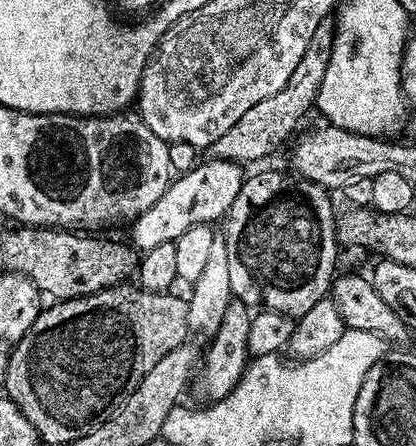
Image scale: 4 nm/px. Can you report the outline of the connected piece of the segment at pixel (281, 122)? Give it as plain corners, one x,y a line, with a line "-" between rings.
332,19
319,22
315,34
311,34
311,42
303,58
299,58
291,78
287,78
287,86
283,86
283,90
277,91
276,94
271,94
271,98
255,102
255,106
251,106
251,110
247,110
247,114
243,114
243,118
239,118
239,122
235,122
231,130
227,130
227,134
223,134
223,138
211,145
212,155
216,159
235,160
241,164
247,163
247,160
261,160
264,156
271,155
289,135
292,137
302,127
301,119
309,111
314,111
317,96
321,92
323,74
327,70
327,62
333,49
334,31
335,24

